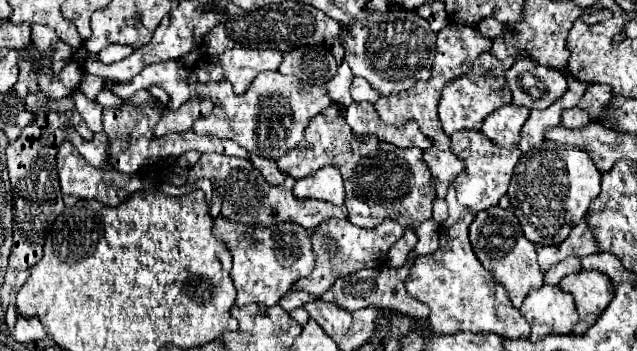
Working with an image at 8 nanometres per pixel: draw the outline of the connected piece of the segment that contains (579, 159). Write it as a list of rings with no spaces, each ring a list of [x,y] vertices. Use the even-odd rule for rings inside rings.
[[[542,142],[520,156],[510,180],[510,208],[520,220],[522,232],[536,246],[556,246],[566,240],[576,220],[588,214],[590,202],[600,194],[600,172],[590,156],[572,146]]]

